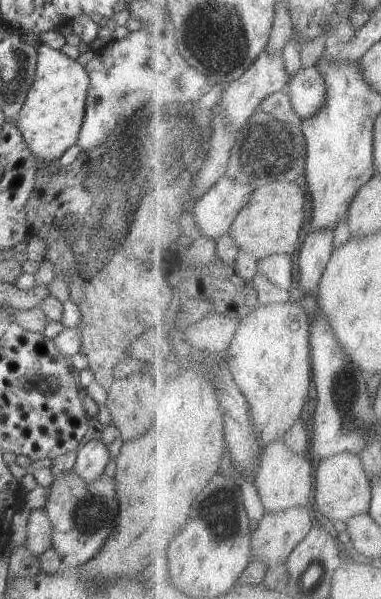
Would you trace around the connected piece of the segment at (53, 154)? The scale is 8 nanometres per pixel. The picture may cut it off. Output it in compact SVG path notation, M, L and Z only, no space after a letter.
M41 44L36 54L36 74L25 92L26 100L16 124L33 155L44 163L51 163L56 162L67 148L77 144L91 80L87 70L61 50Z

